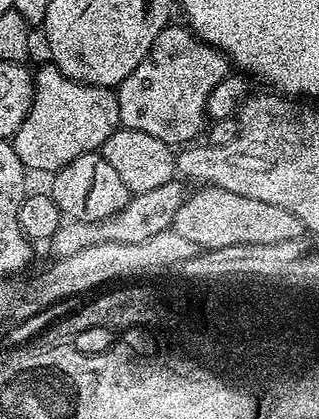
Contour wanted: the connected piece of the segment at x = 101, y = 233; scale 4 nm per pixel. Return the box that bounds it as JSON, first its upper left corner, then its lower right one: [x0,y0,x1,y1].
[50,179,186,258]

